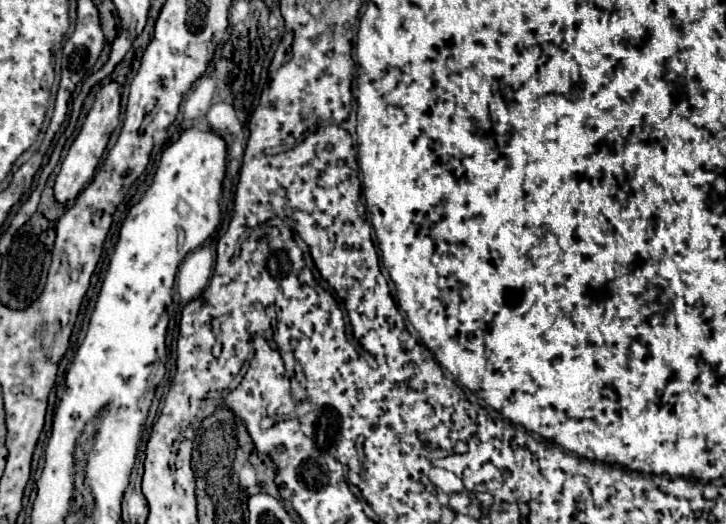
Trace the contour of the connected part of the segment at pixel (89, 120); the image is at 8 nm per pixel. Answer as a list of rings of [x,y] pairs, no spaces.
[[[110,82],[110,84],[102,86],[100,92],[96,94],[96,102],[94,102],[92,110],[88,112],[78,138],[70,146],[68,156],[62,162],[60,174],[56,176],[56,184],[54,184],[56,202],[66,204],[66,202],[74,200],[82,192],[82,188],[92,180],[92,176],[94,176],[94,172],[98,168],[98,162],[100,162],[100,158],[102,158],[102,154],[104,154],[104,150],[108,146],[110,134],[114,132],[114,128],[118,124],[120,124],[120,86],[116,82]]]

